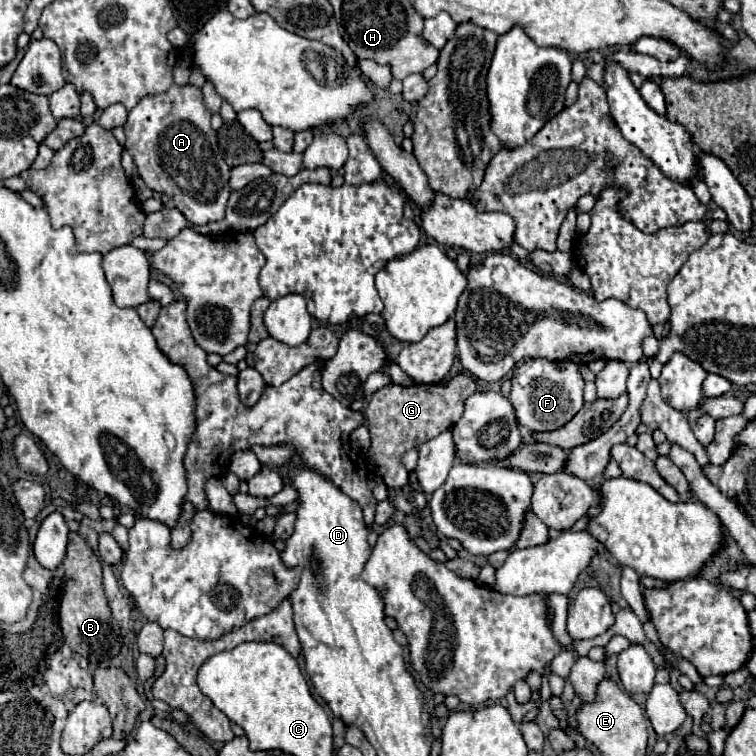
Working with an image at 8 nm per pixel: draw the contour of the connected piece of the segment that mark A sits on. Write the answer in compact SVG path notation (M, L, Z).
M171 84L171 90L163 94L155 94L151 98L143 98L131 112L125 122L125 150L133 156L139 176L145 184L159 192L167 194L173 200L173 206L191 222L191 224L207 224L223 218L223 210L229 198L229 166L225 164L217 136L211 128L211 114L203 106L201 90L195 86L177 86Z

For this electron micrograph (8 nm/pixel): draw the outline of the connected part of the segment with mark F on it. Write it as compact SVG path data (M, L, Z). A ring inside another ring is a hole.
M527 360L515 368L511 378L511 402L515 406L517 422L531 432L553 432L563 428L583 406L583 378L573 362L561 362L561 368L555 362Z

